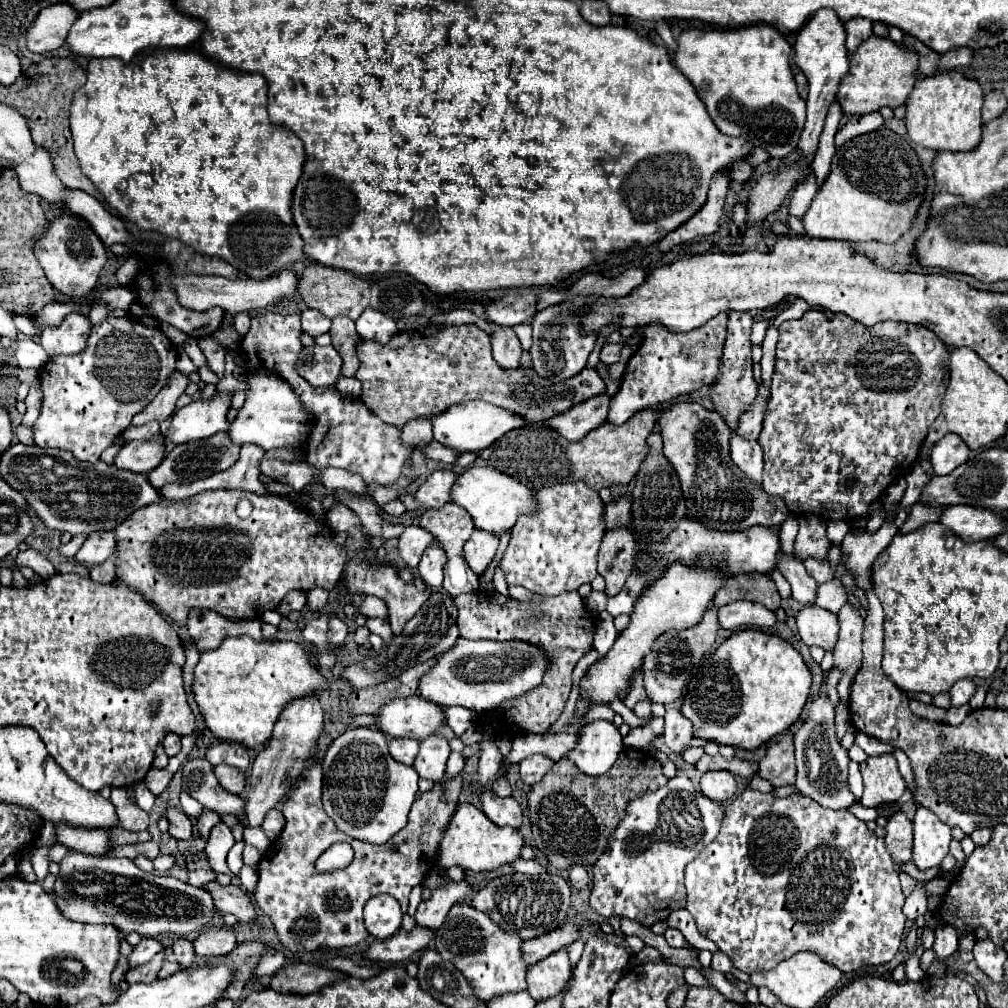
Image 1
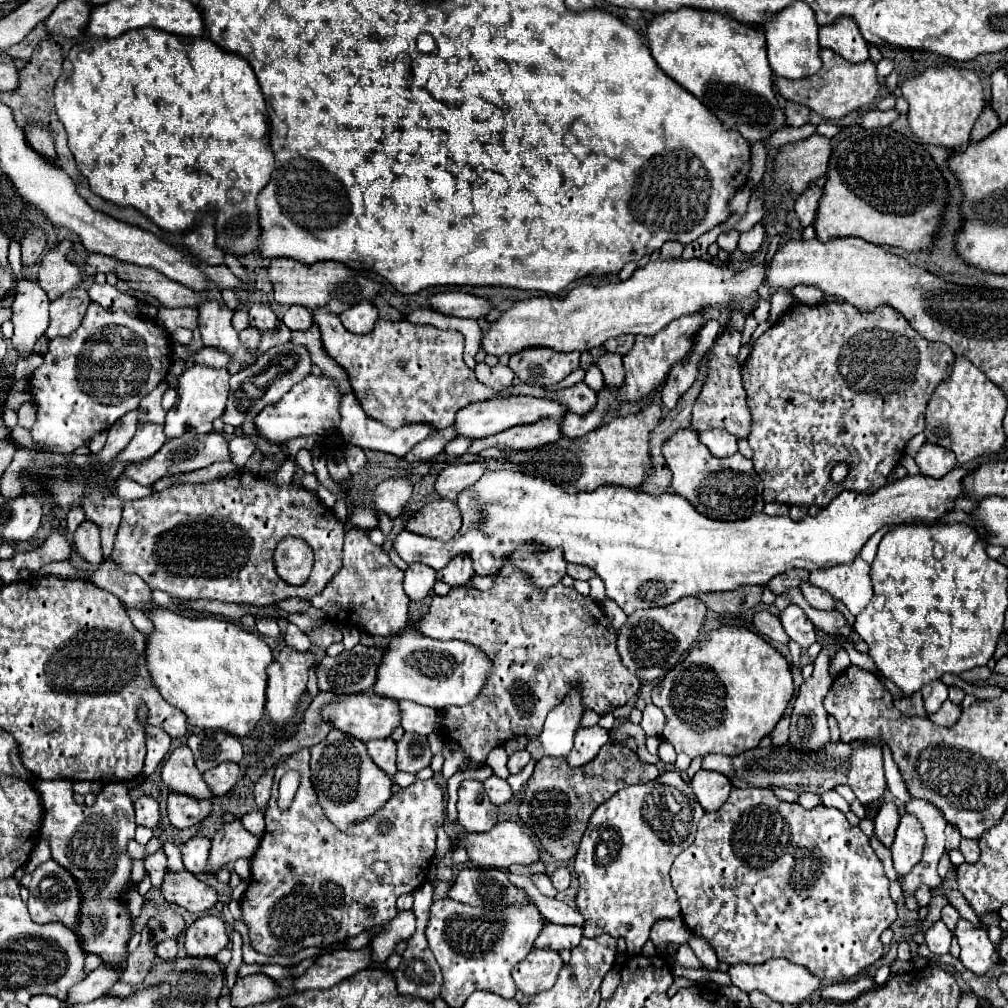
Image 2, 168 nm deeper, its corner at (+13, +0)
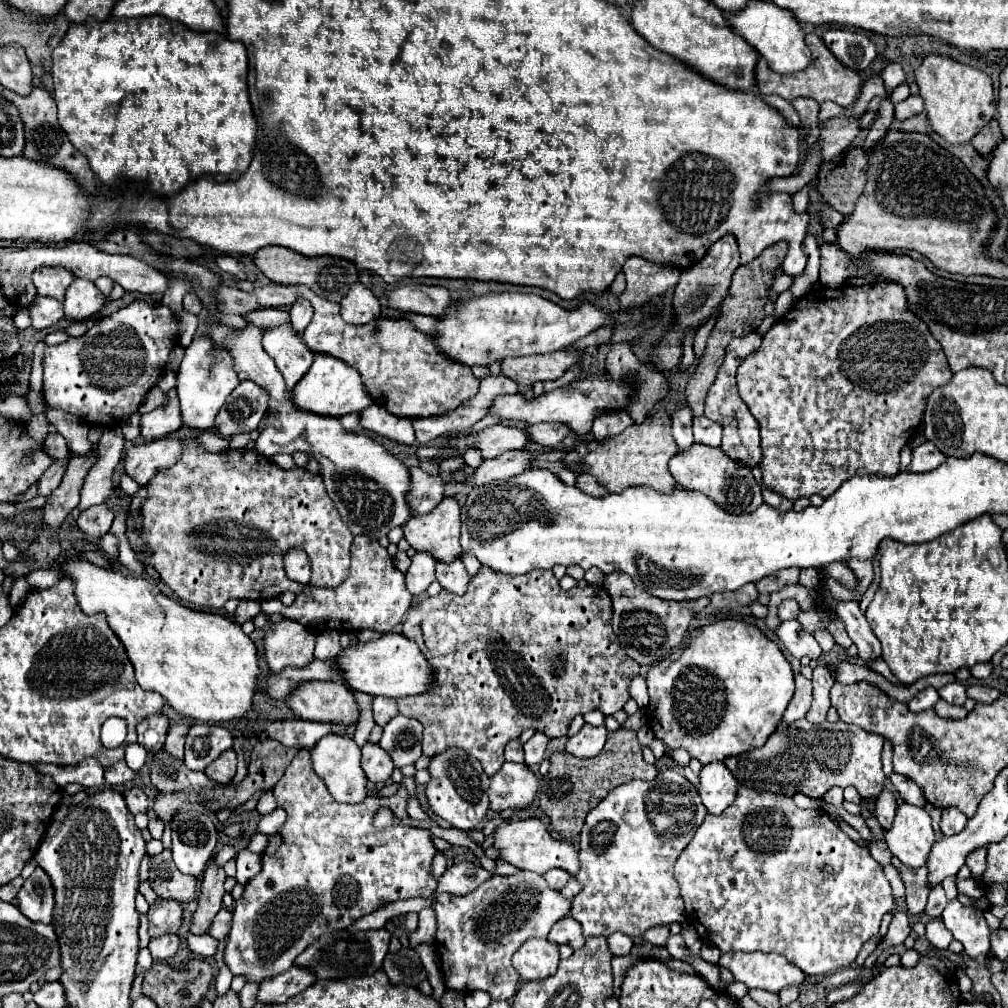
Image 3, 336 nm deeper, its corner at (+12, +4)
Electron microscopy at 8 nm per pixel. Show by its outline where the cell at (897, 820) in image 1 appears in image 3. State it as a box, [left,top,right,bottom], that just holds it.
[874,790,896,830]

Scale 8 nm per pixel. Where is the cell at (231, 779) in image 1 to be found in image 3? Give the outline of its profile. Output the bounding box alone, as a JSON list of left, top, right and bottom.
[206,750,236,784]

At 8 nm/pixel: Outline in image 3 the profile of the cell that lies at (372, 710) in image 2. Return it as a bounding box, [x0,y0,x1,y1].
[284,682,358,726]

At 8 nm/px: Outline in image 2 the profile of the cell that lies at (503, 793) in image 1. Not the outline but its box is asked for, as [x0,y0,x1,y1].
[483,776,513,806]

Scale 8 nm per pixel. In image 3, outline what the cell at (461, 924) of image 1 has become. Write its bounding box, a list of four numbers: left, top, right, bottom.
[434,870,570,1000]

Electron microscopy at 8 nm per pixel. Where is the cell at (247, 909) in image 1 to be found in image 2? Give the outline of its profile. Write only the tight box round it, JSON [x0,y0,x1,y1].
[161,870,217,914]

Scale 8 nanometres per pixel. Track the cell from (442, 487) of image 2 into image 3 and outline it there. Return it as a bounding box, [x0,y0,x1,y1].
[468,450,538,488]

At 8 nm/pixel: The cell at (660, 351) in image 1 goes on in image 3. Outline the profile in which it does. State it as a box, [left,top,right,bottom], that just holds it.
[526,422,568,448]

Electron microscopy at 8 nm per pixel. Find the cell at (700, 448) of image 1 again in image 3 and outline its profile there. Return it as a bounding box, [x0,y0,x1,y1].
[672,444,762,514]

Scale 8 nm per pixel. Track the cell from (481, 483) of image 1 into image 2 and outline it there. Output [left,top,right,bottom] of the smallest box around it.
[393,466,967,614]

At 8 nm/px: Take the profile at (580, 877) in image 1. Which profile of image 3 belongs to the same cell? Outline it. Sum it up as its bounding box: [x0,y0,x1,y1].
[544,868,570,890]

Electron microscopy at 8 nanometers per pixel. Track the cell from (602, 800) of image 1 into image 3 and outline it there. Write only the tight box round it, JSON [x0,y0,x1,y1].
[540,728,658,840]

